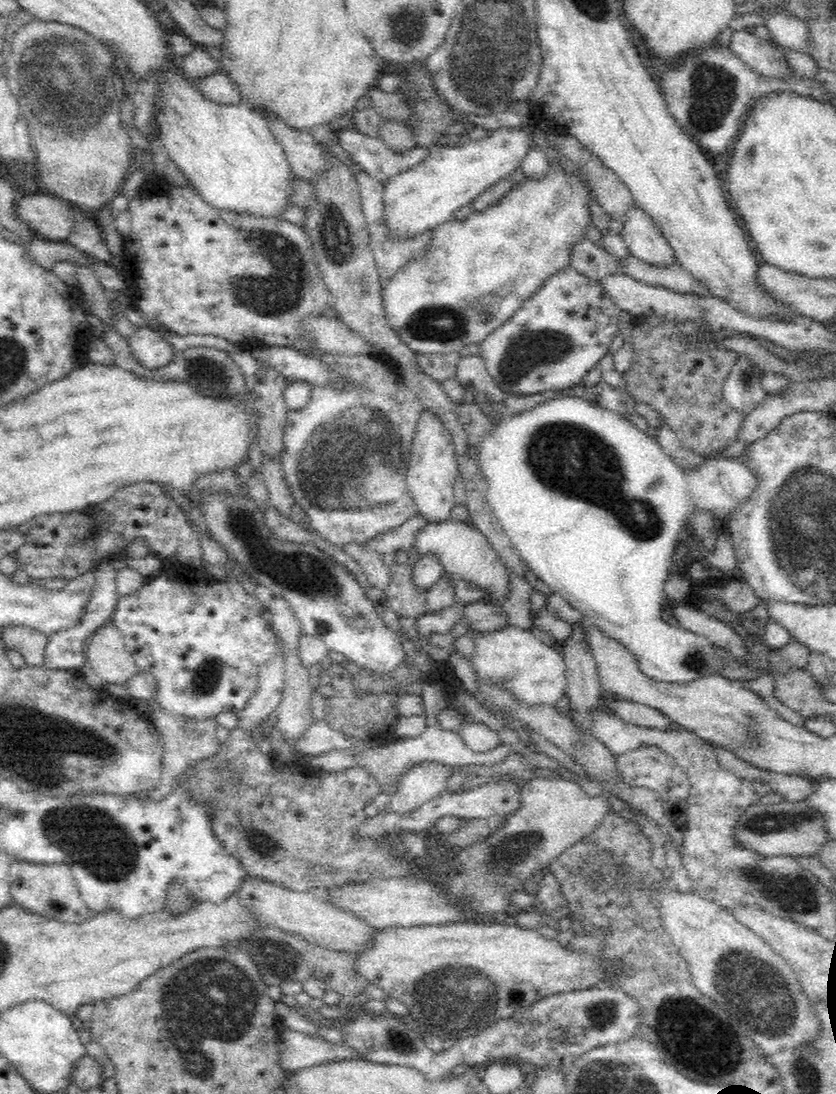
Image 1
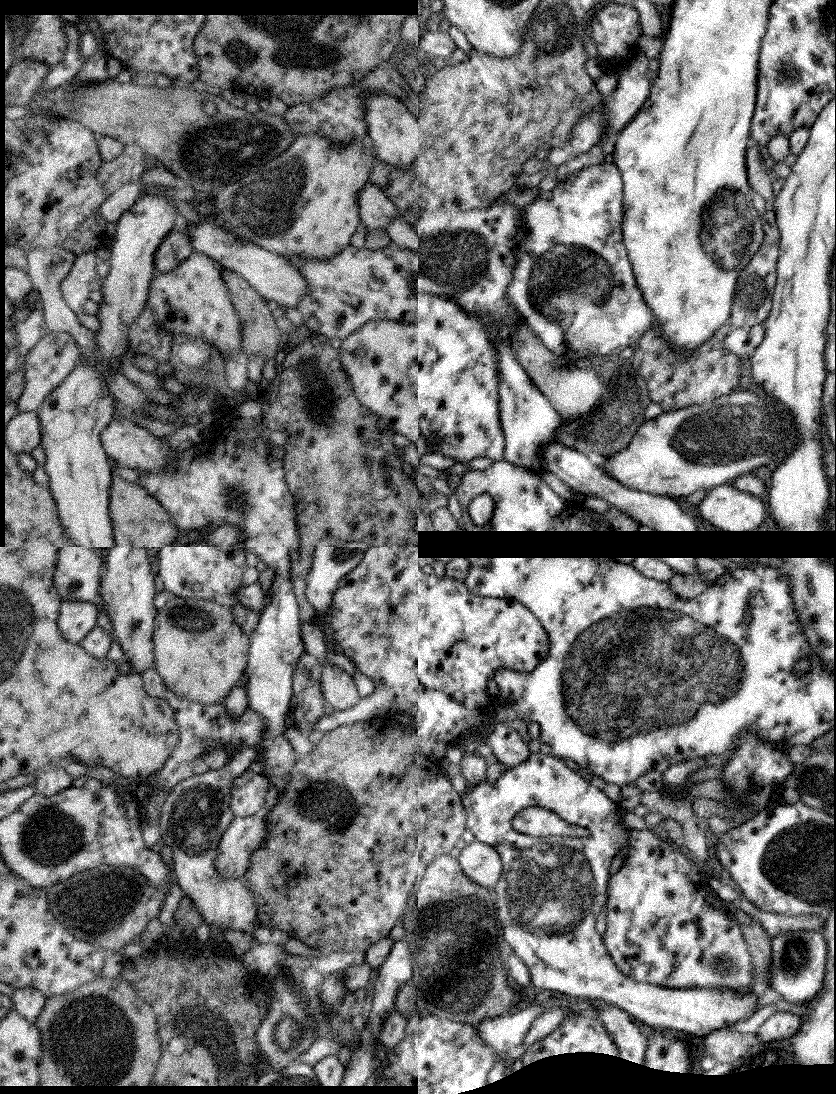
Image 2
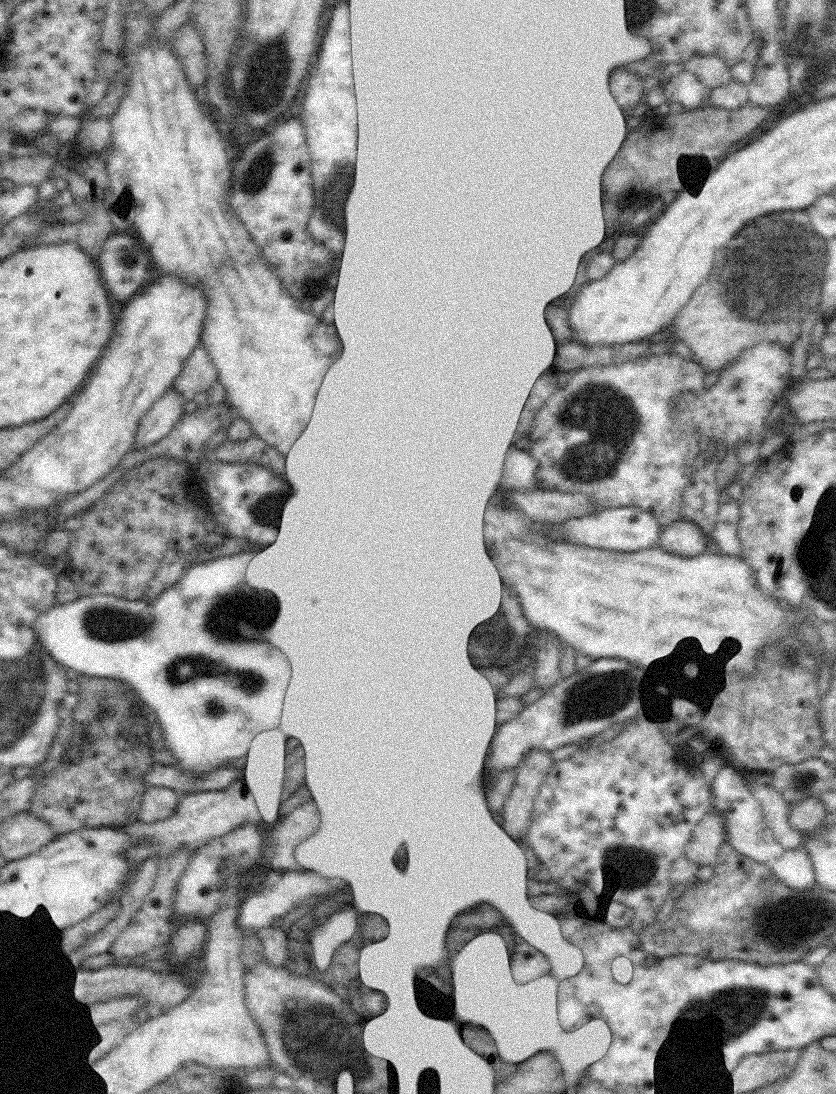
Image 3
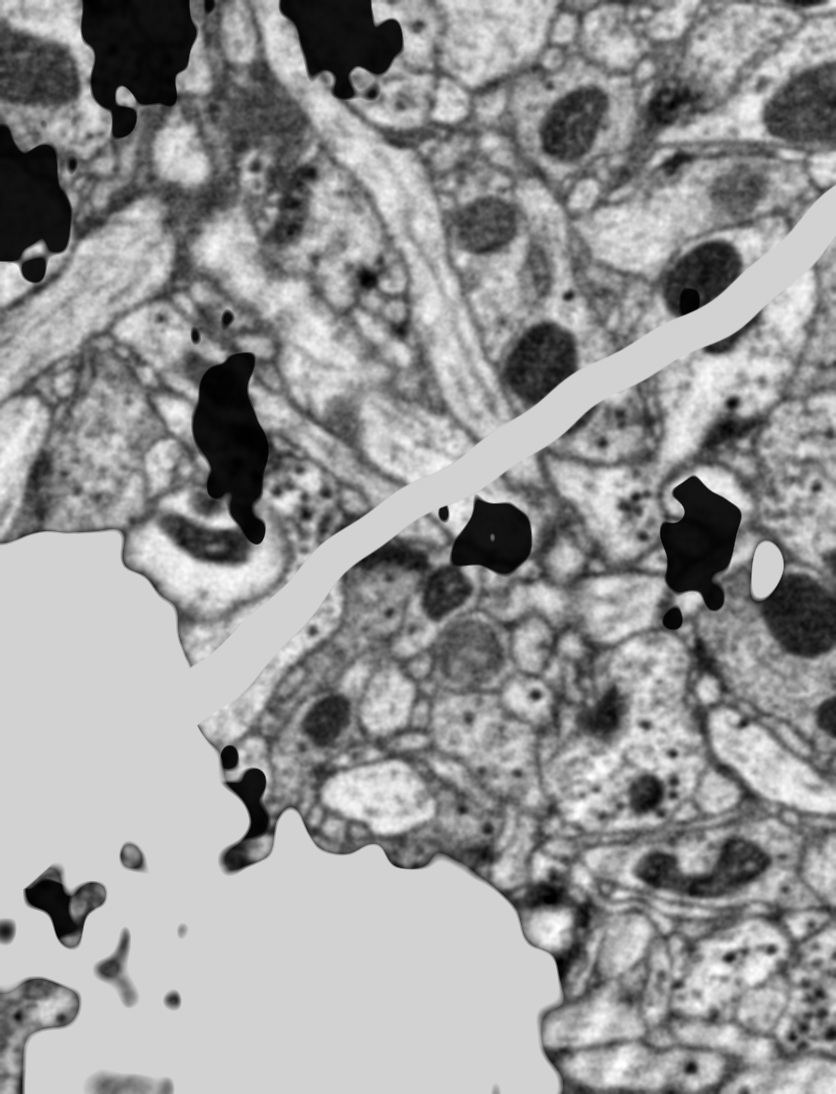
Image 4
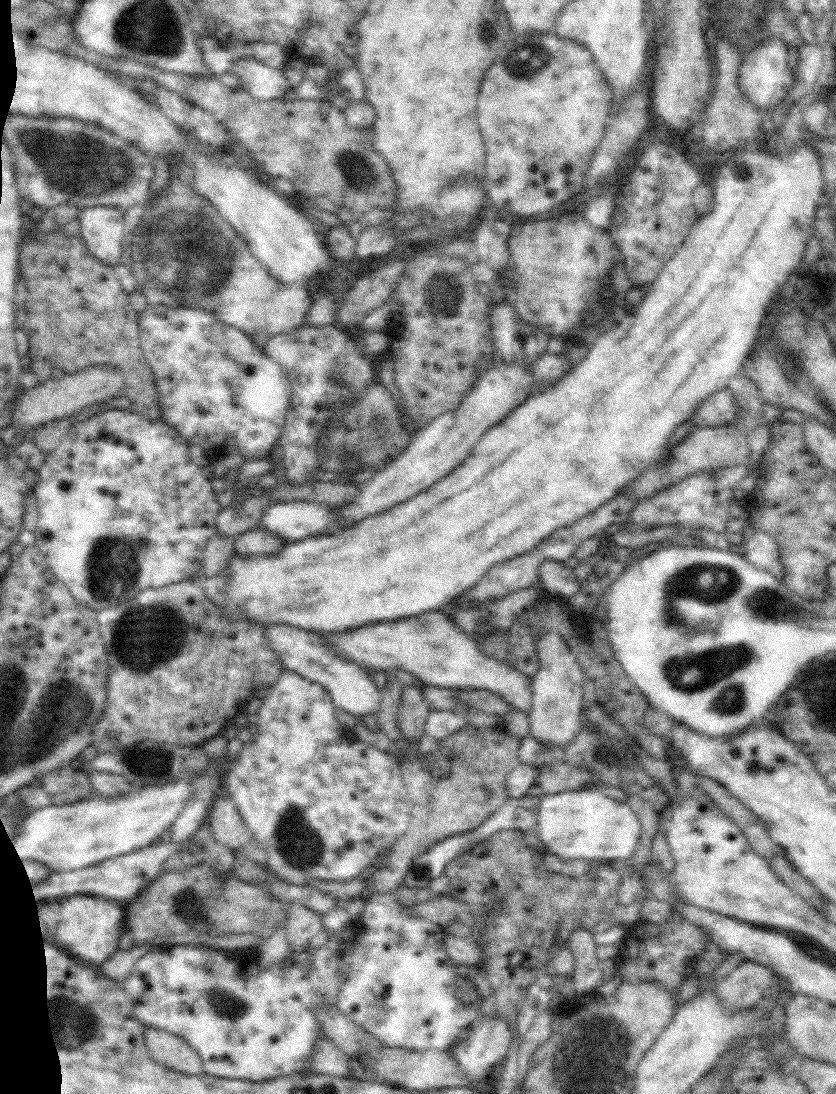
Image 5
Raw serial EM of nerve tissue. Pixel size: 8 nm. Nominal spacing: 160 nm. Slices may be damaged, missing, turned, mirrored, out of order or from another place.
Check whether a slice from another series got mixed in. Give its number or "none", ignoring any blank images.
2

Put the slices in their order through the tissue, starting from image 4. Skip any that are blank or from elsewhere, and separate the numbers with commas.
4, 5, 3, 1

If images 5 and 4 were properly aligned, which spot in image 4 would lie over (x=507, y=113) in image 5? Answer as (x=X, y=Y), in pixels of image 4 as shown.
(x=419, y=42)

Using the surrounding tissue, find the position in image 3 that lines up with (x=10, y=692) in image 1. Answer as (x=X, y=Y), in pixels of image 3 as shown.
(x=803, y=876)

